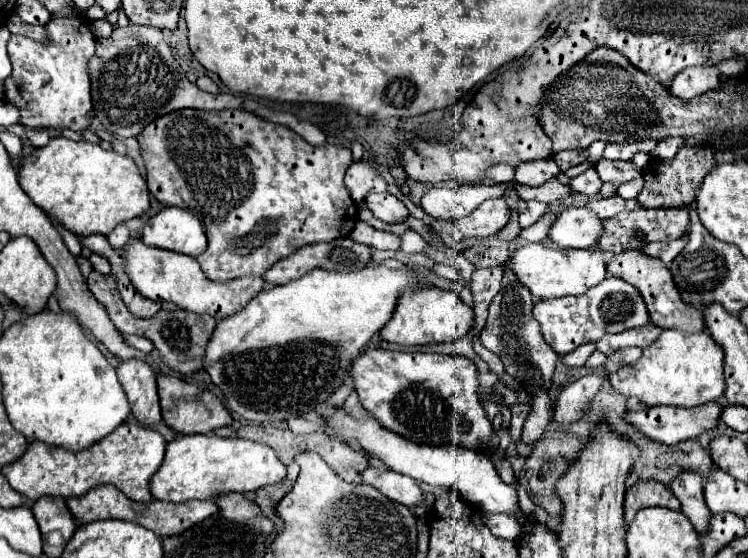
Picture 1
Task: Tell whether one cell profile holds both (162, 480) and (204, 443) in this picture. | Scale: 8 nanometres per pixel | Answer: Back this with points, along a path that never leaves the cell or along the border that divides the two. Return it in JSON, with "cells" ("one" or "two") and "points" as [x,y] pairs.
{"cells":"one","points":[[181,462]]}

